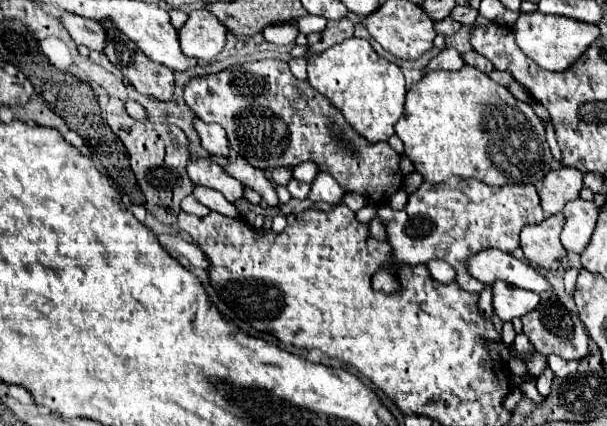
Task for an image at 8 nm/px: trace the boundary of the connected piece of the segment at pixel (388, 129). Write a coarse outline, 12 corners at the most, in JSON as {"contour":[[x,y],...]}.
{"contour":[[350,37],[308,59],[308,83],[370,143],[388,141],[398,65]]}

